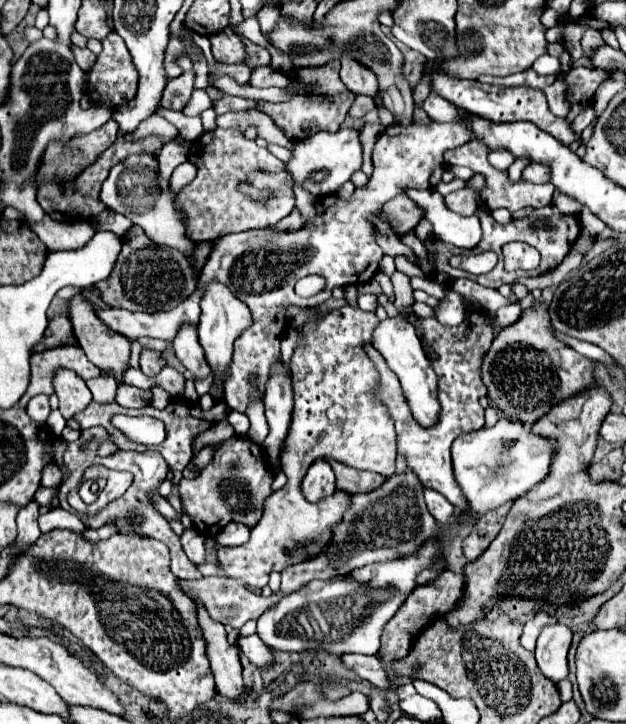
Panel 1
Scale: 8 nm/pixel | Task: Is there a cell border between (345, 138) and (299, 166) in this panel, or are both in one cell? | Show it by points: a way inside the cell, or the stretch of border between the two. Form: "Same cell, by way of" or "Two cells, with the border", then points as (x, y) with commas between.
Same cell, by way of (336, 143)

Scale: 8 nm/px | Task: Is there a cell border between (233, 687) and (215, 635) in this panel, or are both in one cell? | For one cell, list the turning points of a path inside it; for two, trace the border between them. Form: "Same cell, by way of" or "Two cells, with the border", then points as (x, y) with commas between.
Same cell, by way of (217, 662)

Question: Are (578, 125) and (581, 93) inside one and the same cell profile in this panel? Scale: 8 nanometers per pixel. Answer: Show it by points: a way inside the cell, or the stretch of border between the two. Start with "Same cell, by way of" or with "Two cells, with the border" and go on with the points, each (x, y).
Two cells, with the border (571, 122), (585, 108), (592, 105)

